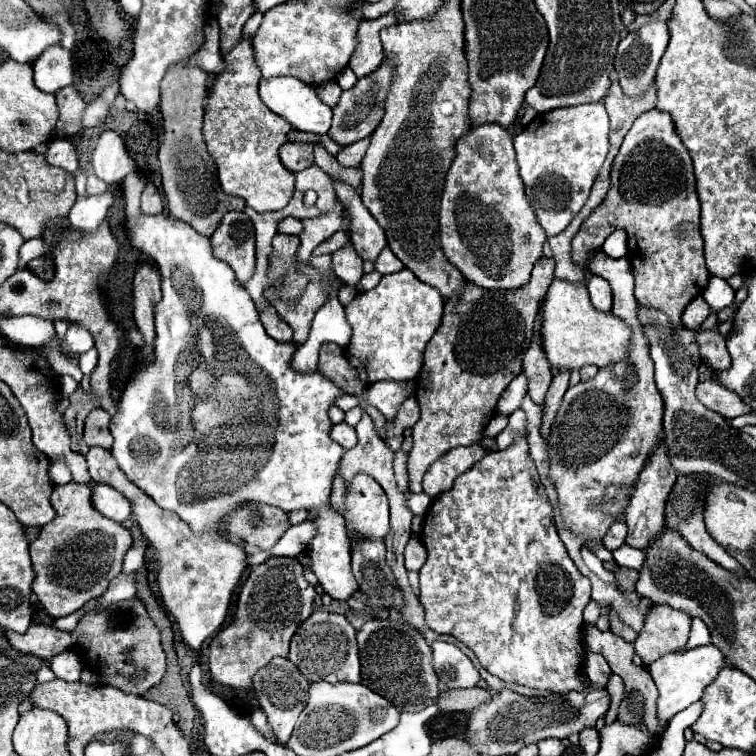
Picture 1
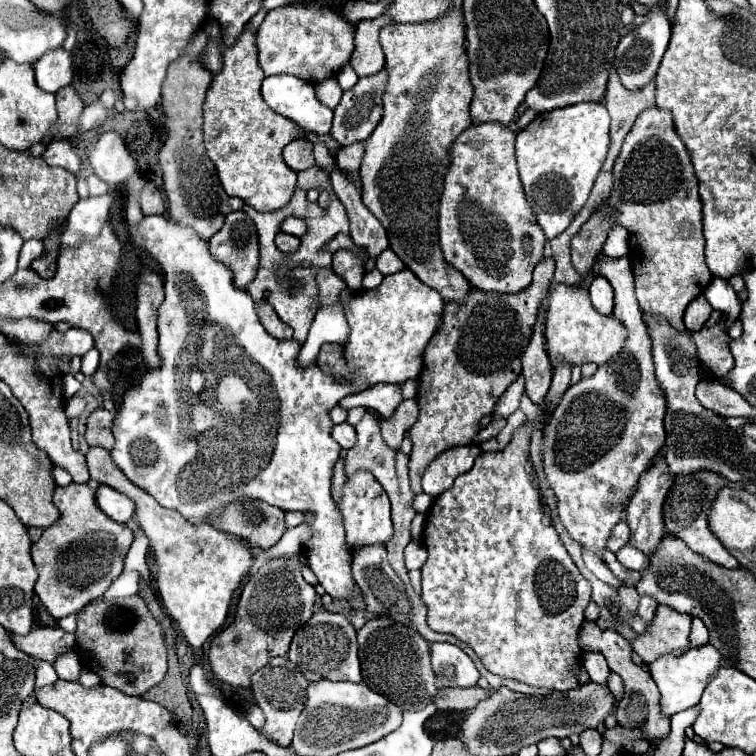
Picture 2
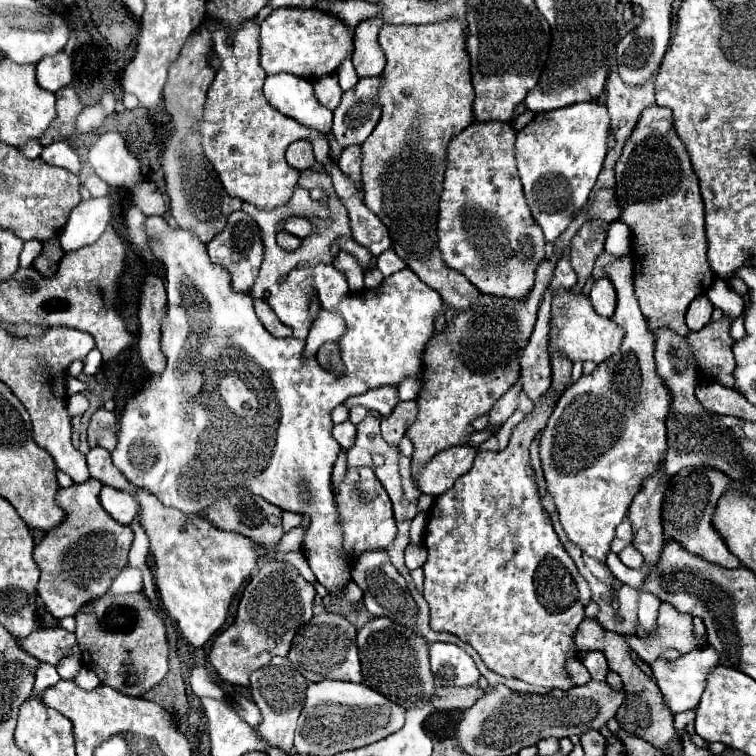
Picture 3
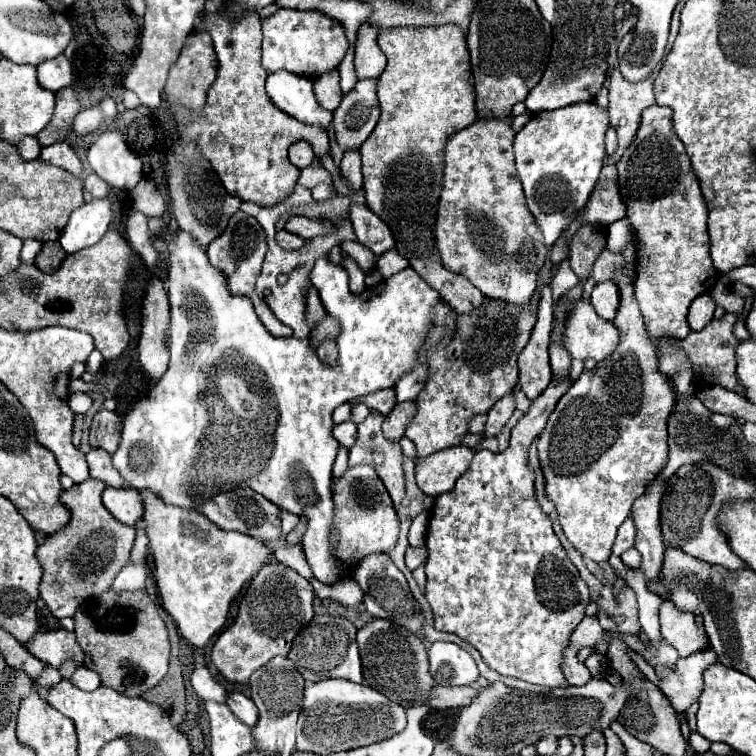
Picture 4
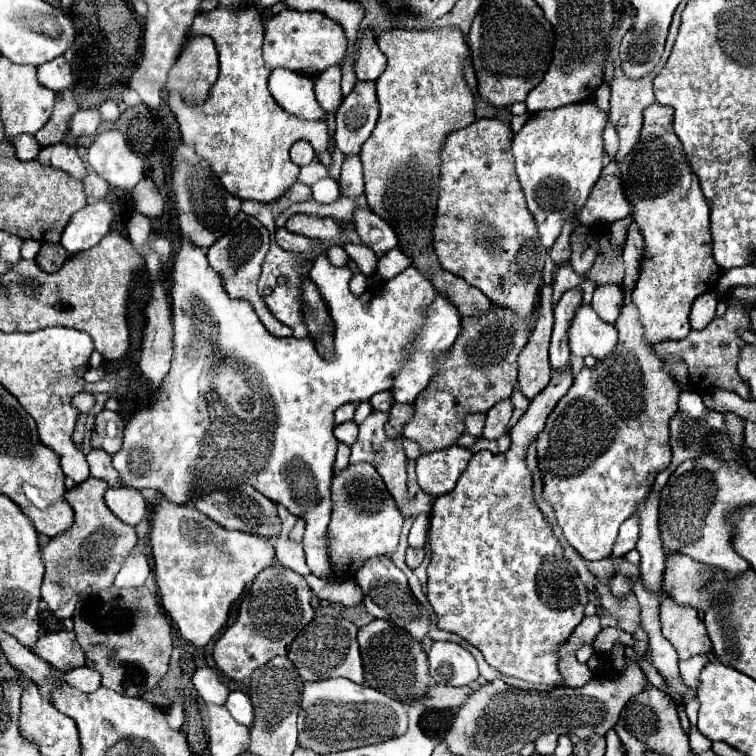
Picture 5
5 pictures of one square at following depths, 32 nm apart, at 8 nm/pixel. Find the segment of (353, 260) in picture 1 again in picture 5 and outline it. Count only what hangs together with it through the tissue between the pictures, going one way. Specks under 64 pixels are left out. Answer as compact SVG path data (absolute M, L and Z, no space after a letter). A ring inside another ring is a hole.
M348 262L348 266L354 270L354 278L350 280L350 290L354 296L362 296L362 292L366 290L366 286L368 286L368 278L362 274L362 272L358 272L358 268L356 268L356 264L354 262Z

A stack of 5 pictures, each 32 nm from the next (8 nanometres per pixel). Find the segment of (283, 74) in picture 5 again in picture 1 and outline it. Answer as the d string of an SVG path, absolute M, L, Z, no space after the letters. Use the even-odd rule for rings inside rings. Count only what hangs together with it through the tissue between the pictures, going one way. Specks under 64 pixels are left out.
M276 76L260 82L260 98L262 102L282 118L286 118L296 130L302 132L314 132L314 134L326 134L330 130L330 108L316 96L316 90L308 86L306 82L292 78L292 76Z

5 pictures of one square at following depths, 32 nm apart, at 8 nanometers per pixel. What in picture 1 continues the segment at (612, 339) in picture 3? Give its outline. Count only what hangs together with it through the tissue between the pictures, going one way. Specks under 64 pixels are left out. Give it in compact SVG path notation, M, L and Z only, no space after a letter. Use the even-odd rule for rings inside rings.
M554 280L542 304L542 346L552 368L576 370L586 364L598 368L612 364L628 352L628 326L624 320L616 320L614 314L600 314L588 296L582 282Z

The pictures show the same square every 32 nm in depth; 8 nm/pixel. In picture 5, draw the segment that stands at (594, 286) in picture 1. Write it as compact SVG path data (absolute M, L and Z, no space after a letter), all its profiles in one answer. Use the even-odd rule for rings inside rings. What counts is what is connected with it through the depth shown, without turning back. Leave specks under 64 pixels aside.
M616 284L598 286L592 298L592 308L608 324L614 324L618 320L622 304L624 304L624 290L622 286L616 286Z

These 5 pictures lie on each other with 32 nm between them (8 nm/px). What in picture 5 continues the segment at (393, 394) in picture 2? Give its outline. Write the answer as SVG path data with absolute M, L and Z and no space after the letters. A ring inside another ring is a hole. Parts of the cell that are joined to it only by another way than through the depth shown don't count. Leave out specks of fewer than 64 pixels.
M388 390L378 392L376 396L372 396L370 404L372 404L372 408L374 408L374 410L380 410L380 412L390 412L390 408L392 408L392 396L388 396Z

